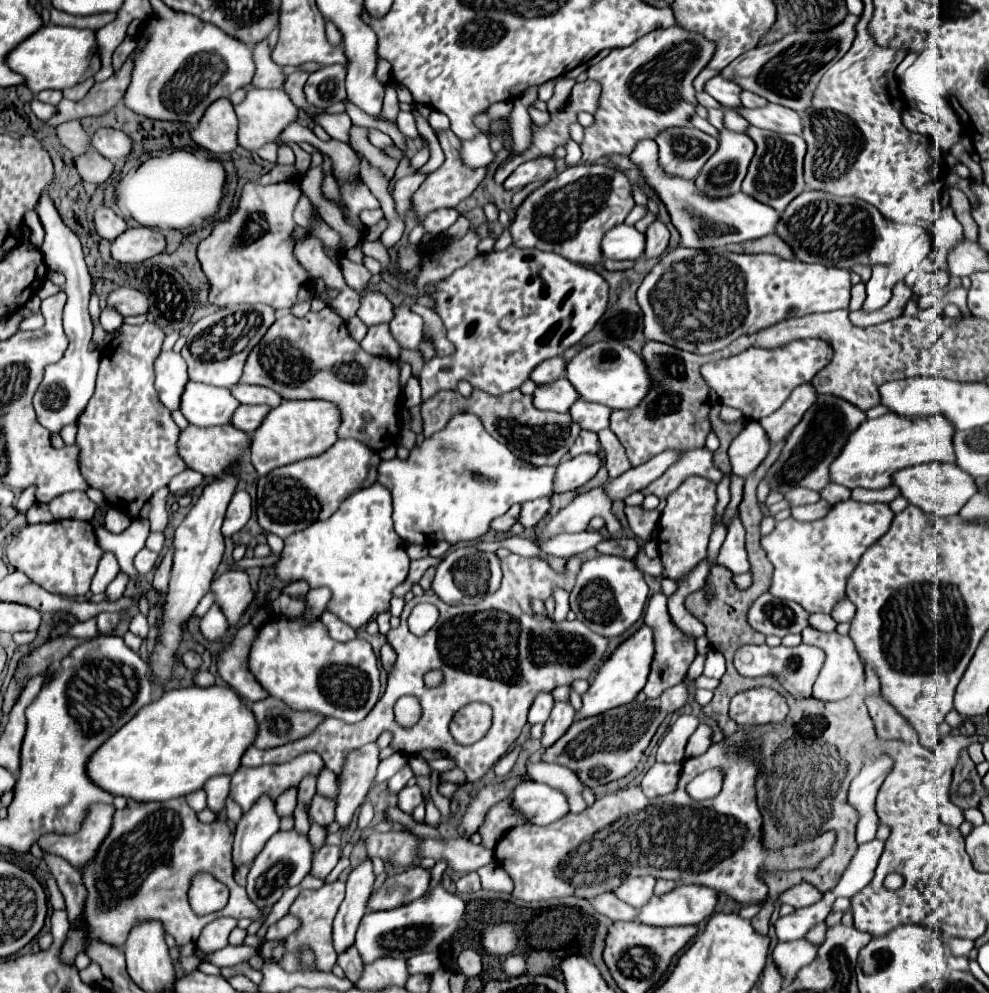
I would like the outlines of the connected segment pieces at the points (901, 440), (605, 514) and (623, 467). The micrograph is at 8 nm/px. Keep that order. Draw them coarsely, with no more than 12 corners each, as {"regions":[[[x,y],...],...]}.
{"regions":[[[942,416],[864,420],[830,482],[888,488],[892,474],[954,462]],[[602,486],[584,492],[548,520],[536,542],[584,532],[594,516],[614,536],[620,522]],[[612,430],[598,434],[610,478],[632,468]]]}

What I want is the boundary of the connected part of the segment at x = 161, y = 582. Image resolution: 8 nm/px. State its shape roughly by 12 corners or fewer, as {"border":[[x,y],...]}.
{"border":[[168,550],[154,572],[154,586],[168,588],[172,550]]}

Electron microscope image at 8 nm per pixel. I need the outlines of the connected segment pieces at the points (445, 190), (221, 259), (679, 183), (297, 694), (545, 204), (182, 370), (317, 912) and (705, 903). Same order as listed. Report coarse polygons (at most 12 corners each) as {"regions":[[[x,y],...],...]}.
{"regions":[[[454,132],[440,134],[446,162],[412,194],[422,222],[432,210],[456,208],[484,180],[466,168]],[[300,180],[246,182],[196,256],[210,306],[292,308]],[[654,140],[630,162],[666,206],[686,248],[774,234],[780,214],[736,192],[712,200],[668,176]],[[274,616],[248,666],[290,708],[364,720],[378,702],[370,642]],[[574,164],[522,202],[518,248],[598,264],[632,208],[620,170]],[[170,350],[154,362],[156,390],[168,410],[180,408],[188,382],[184,358]],[[344,882],[302,890],[290,914],[302,928],[286,938],[280,966],[296,968],[296,948],[312,948],[316,970],[332,972],[332,920]],[[676,886],[636,918],[648,926],[700,924],[718,896]]]}

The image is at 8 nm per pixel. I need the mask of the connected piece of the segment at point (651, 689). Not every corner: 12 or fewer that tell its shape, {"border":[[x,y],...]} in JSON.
{"border":[[654,594],[644,624],[656,632],[656,658],[644,686],[658,698],[686,676],[694,640],[672,624],[666,596]]}

